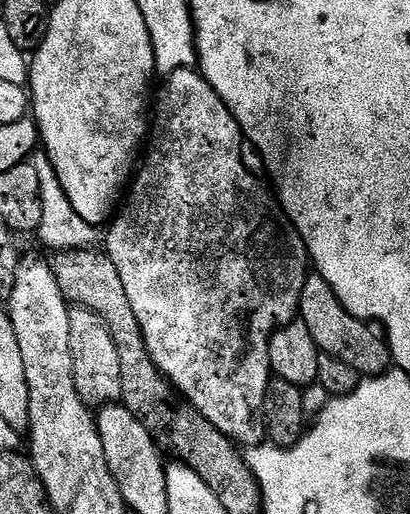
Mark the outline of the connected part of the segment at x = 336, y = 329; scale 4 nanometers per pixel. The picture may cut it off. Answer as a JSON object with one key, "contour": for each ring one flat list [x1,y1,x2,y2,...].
{"contour":[[307,275,304,291,300,294,298,316,304,322,304,326,308,326,319,353,340,358,340,362,352,366,352,370,356,370,359,377,380,376,389,369,386,367,391,367,392,357,385,339,379,333,377,336,373,332,375,329,367,321,356,318,349,312,336,298,336,290,332,290,332,286,328,286,328,282,324,282,322,276]]}

